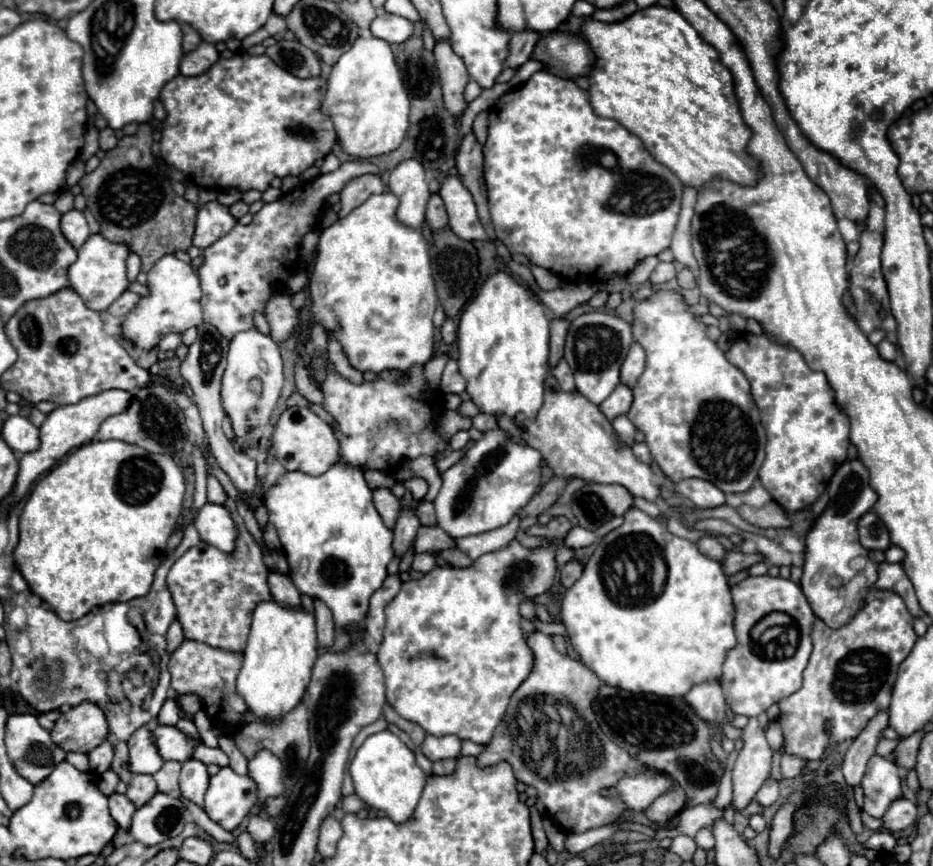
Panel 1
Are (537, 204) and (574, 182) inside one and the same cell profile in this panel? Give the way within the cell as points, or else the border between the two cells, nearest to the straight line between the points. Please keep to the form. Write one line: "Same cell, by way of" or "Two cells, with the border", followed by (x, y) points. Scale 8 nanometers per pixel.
Same cell, by way of (568, 207), (580, 197)

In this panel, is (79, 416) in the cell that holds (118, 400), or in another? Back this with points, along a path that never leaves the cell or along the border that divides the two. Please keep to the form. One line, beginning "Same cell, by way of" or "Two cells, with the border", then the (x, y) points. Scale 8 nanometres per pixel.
Same cell, by way of (100, 410)

